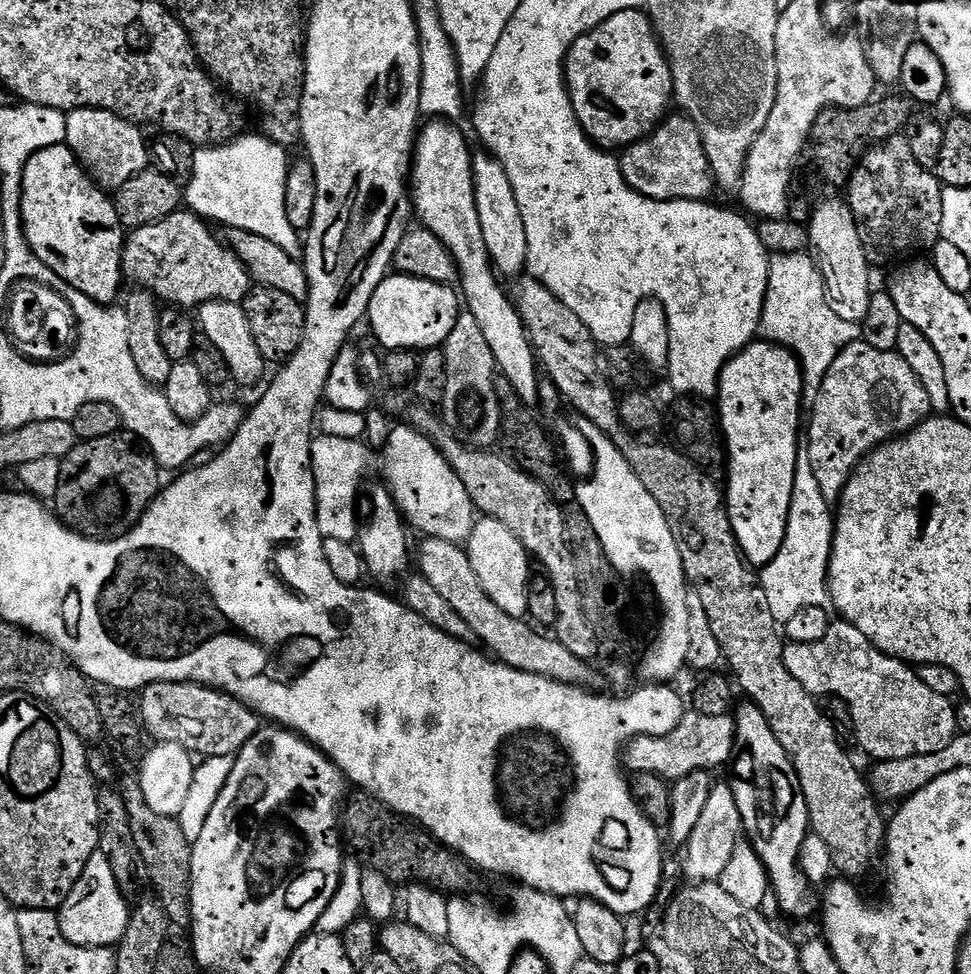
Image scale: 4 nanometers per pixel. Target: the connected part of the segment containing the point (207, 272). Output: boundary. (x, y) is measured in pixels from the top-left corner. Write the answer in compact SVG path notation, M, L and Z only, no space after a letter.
M181 210L162 222L131 229L124 241L123 275L168 306L192 310L211 300L243 305L254 281L227 243L207 227L195 212Z

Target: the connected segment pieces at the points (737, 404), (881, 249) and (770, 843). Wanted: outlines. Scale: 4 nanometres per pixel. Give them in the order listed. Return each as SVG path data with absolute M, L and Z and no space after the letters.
M763 338L745 346L733 360L728 360L720 375L720 387L718 389L718 401L720 400L720 412L718 408L718 427L722 433L723 443L726 445L726 507L728 517L732 523L732 533L736 536L736 542L740 545L740 551L747 563L752 566L768 564L778 554L778 550L784 541L788 515L790 514L790 502L794 494L794 486L798 483L796 476L796 455L801 455L802 448L796 445L796 439L802 436L802 420L800 424L800 408L804 399L804 372L800 369L800 362L789 348L782 348L779 344L773 344Z
M902 134L876 144L862 157L848 179L847 192L846 203L856 219L869 265L895 265L905 258L931 253L942 239L944 188L929 169L918 166L910 151L910 142Z
M744 702L739 708L740 705L734 712L735 751L730 764L736 781L730 784L730 791L740 811L743 831L760 856L771 891L776 891L777 902L790 915L800 916L809 891L806 876L800 867L800 850L810 833L806 798L790 758L786 750L782 750L778 738L774 738L774 730L770 730L762 710L751 702Z

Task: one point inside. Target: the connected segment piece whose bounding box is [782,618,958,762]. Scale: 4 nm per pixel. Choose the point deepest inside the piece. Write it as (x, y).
(895, 715)

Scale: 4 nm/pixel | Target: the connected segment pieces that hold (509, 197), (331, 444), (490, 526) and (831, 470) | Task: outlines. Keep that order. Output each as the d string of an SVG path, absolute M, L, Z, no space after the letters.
M483 155L472 157L474 202L478 206L478 222L482 222L482 239L486 241L486 250L497 273L501 277L519 277L528 266L526 226L522 222L522 210L518 206L518 198L514 198L514 186L510 186L510 178L506 178L506 170L502 170L495 156Z
M317 435L312 441L312 474L316 483L316 521L318 522L318 530L325 540L346 540L355 541L358 536L358 520L356 524L356 491L360 488L360 479L364 476L364 467L368 464L368 452L363 448L360 440L343 440L342 438L334 438L333 436Z
M480 518L472 525L472 536L466 542L468 561L474 570L474 574L482 590L508 616L524 618L528 616L528 564L529 553L514 538L506 526L502 526L497 520Z
M853 342L844 347L834 358L834 366L822 378L822 390L818 390L818 398L810 405L812 421L806 424L806 456L808 452L808 468L810 479L816 483L818 490L829 502L839 501L844 493L846 482L852 477L852 471L860 465L865 456L869 456L881 444L911 432L923 420L928 419L933 411L926 390L918 378L906 366L899 352L883 352L874 350L874 346L863 342Z

